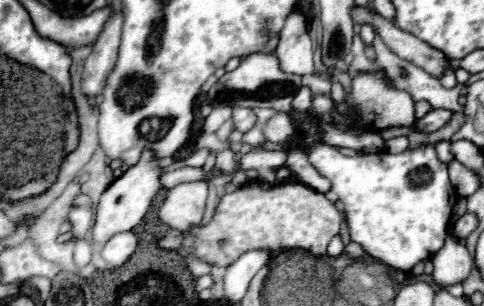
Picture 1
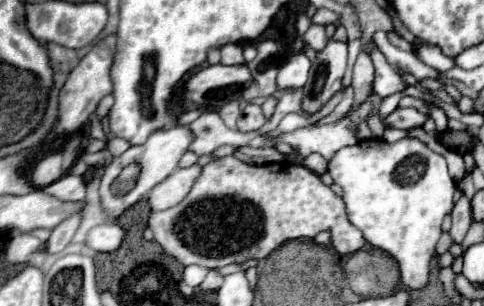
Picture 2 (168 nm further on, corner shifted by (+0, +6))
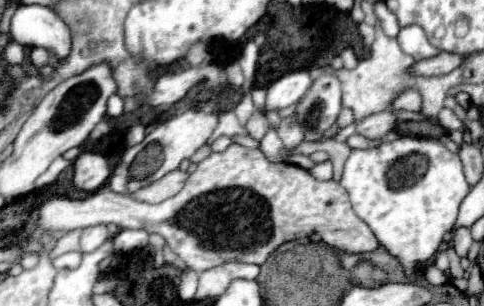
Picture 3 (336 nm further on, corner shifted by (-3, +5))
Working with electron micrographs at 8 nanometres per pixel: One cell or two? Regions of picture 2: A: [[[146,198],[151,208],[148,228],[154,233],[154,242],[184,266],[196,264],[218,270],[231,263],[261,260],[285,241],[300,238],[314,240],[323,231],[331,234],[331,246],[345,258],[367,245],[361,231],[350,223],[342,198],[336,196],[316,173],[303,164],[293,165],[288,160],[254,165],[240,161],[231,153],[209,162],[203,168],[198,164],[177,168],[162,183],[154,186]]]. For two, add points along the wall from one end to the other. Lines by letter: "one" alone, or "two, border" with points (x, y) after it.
A: two, border (202, 168), (191, 189), (177, 204), (164, 210), (151, 212)

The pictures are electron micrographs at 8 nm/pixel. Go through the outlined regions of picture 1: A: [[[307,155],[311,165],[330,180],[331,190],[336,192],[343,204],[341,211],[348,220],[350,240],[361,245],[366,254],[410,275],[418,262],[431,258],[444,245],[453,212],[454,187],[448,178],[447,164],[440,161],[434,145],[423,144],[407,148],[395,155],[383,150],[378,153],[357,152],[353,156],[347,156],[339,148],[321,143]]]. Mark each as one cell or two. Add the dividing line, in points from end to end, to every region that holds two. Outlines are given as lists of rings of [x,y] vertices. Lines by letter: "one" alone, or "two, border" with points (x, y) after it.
A: one

